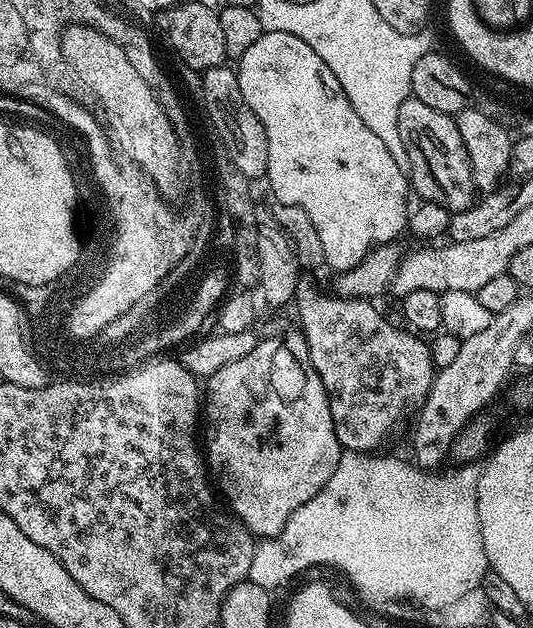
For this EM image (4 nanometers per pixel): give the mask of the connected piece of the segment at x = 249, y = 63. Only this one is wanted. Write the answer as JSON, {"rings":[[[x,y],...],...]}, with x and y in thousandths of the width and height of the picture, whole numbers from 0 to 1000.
{"rings":[[[492,51],[486,61],[478,61],[478,68],[463,80],[463,86],[456,86],[452,94],[443,97],[441,113],[448,143],[456,143],[456,162],[463,162],[463,169],[471,169],[471,175],[478,175],[478,188],[486,188],[486,194],[493,194],[493,207],[501,213],[501,288],[505,287],[505,299],[512,304],[510,317],[522,325],[568,328],[568,334],[576,334],[583,354],[591,354],[591,366],[598,371],[598,381],[606,384],[610,420],[625,425],[627,435],[638,436],[659,430],[659,424],[681,417],[681,411],[698,395],[707,393],[709,389],[743,384],[745,374],[752,368],[756,371],[762,368],[771,336],[771,323],[767,325],[769,282],[749,271],[749,264],[741,264],[741,252],[734,252],[726,232],[719,232],[719,225],[690,204],[689,194],[681,194],[681,188],[674,188],[674,182],[666,182],[666,169],[659,169],[644,137],[636,137],[636,124],[629,124],[629,118],[621,118],[614,99],[606,99],[606,92],[598,92],[598,86],[591,86],[591,80],[583,80],[583,73],[576,73],[576,67],[568,67],[568,61],[553,61],[553,54],[537,51]]]}

